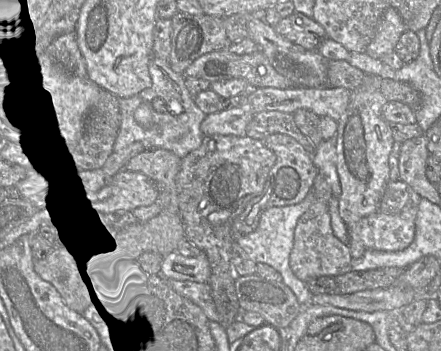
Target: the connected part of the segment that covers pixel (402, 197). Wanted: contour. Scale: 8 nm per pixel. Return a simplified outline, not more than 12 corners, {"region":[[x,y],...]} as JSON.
{"region":[[389,181],[375,212],[348,225],[366,249],[396,252],[415,237],[421,196]]}

